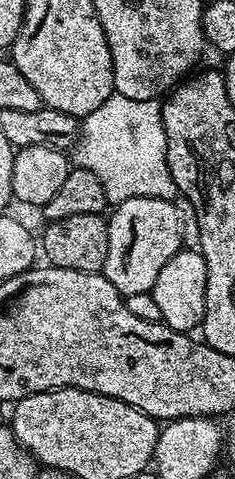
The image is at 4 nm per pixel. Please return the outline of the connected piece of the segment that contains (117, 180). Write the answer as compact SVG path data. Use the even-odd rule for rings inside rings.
M112 93L97 110L82 119L71 158L76 167L91 170L100 178L111 204L135 197L171 200L179 192L168 168L167 135L159 100L125 98Z

